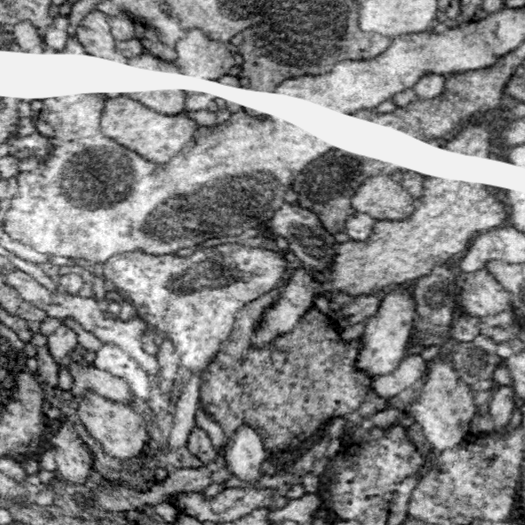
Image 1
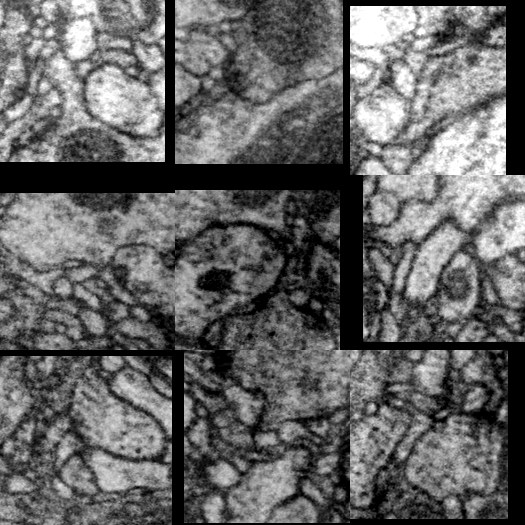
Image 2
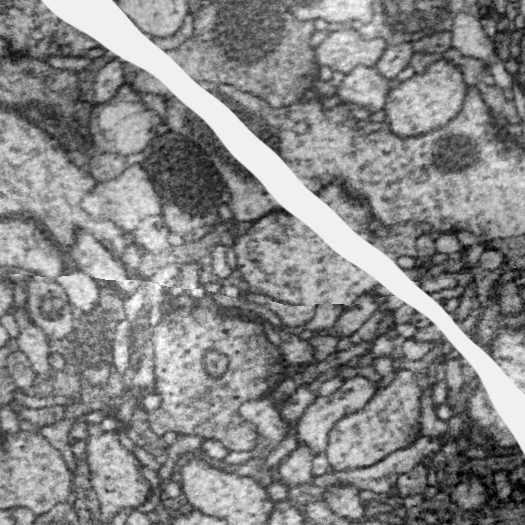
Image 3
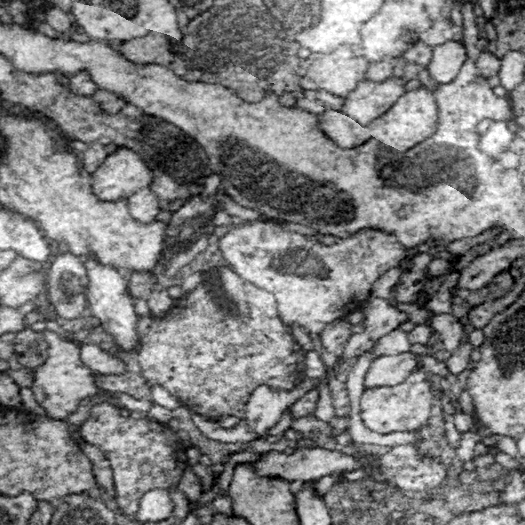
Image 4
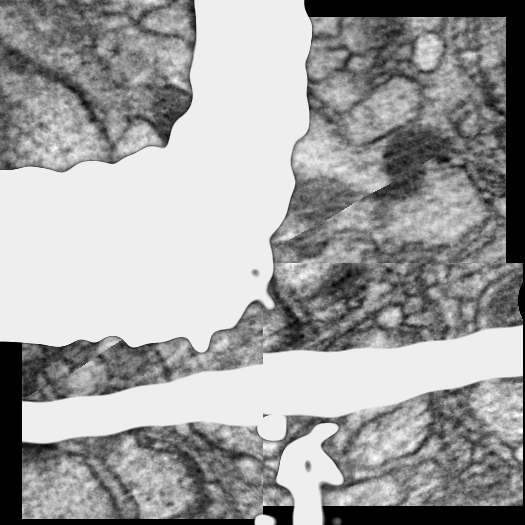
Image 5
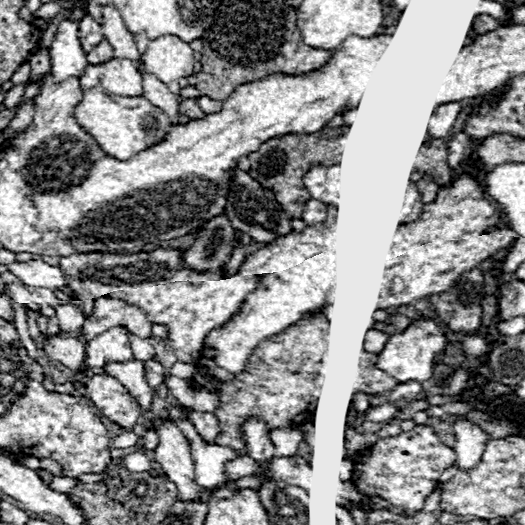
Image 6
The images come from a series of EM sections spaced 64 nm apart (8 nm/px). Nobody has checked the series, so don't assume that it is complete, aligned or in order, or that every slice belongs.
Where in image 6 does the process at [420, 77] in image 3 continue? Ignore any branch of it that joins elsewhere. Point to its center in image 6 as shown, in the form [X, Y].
[124, 126]

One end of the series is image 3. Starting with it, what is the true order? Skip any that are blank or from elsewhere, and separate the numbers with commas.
3, 2, 5, 4, 1, 6

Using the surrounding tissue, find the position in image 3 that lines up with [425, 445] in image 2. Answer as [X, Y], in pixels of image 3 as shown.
[52, 463]

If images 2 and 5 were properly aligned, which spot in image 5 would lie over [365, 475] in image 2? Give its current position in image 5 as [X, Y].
[148, 503]

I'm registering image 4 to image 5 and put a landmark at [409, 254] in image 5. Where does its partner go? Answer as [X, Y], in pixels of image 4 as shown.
[431, 247]

